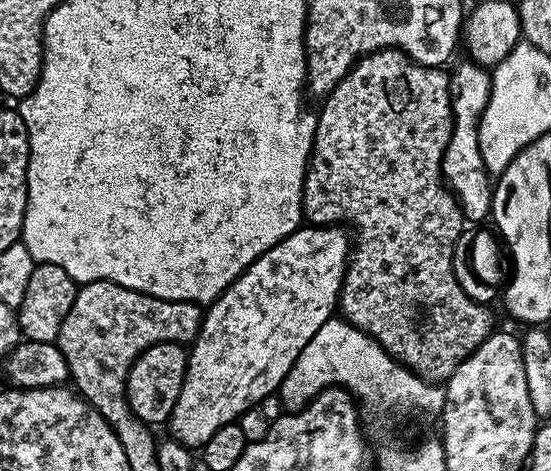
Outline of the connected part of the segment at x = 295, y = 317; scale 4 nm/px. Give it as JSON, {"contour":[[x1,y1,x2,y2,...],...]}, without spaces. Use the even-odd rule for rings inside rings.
{"contour":[[303,225,284,240,280,240,280,244,268,248,268,252,264,252,264,256,257,258,216,301,209,303,208,309,202,316,202,326,198,329,198,334,189,347,184,388,180,388,180,400,176,400,176,408,172,412,168,423,169,437,173,441,187,448,200,448,205,442,212,440,212,435,220,432,220,428,224,428,224,424,238,422,241,419,241,414,246,414,253,406,260,405,273,390,275,393,281,387,292,368,292,364,296,364,300,352,304,352,304,344,308,344,308,340,312,340,312,336,316,336,316,332,320,332,320,324,324,324,330,318,335,317,338,297,342,291,342,281,346,275,346,264,350,260,351,249,351,235,342,226]]}

